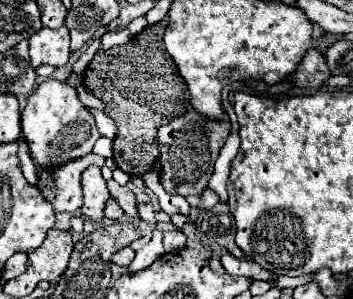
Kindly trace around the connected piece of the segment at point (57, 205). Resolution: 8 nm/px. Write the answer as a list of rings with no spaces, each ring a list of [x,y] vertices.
[[[90,153],[82,157],[82,161],[70,161],[60,169],[52,169],[52,173],[38,171],[38,189],[46,201],[52,203],[54,211],[74,211],[82,207],[82,189],[80,189],[80,173],[88,165],[104,165],[104,157]]]

